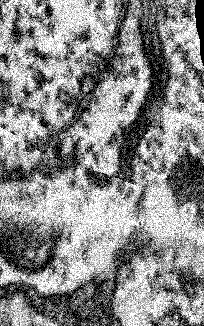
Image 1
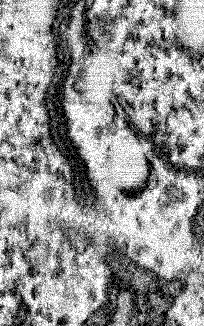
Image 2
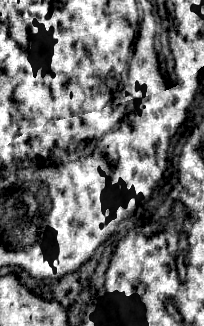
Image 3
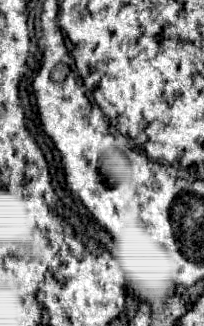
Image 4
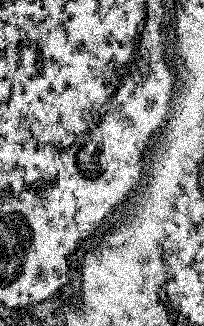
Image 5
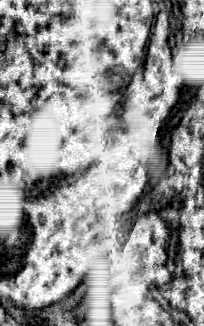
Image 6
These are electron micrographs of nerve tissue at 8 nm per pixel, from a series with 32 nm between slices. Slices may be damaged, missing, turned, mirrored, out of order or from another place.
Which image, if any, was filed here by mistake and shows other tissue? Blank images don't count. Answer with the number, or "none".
none

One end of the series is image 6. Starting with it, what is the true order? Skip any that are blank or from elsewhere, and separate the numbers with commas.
6, 3, 1, 5, 4, 2

